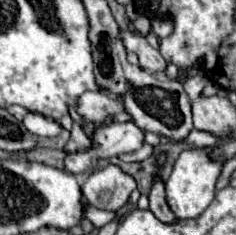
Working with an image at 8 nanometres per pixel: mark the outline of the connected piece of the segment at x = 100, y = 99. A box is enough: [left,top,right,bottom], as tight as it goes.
[76,91,130,121]

